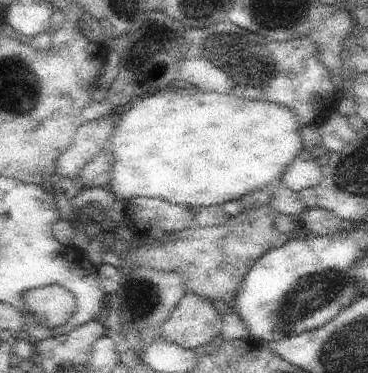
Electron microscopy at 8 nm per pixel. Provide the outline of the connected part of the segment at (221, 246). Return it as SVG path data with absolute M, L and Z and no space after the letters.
M267 203L260 207L249 207L248 209L241 208L233 209L233 213L229 219L221 226L195 227L194 229L181 230L180 233L165 233L167 242L154 242L154 240L147 240L142 235L142 248L133 249L128 253L121 255L123 259L122 264L127 264L127 269L130 271L133 267L155 267L162 271L177 271L180 272L186 280L186 285L191 293L203 295L210 301L224 300L229 306L234 308L234 298L237 290L240 289L241 281L245 275L251 270L254 262L261 258L269 250L284 245L291 235L282 233L276 227L276 220L280 212L274 207L273 203Z

